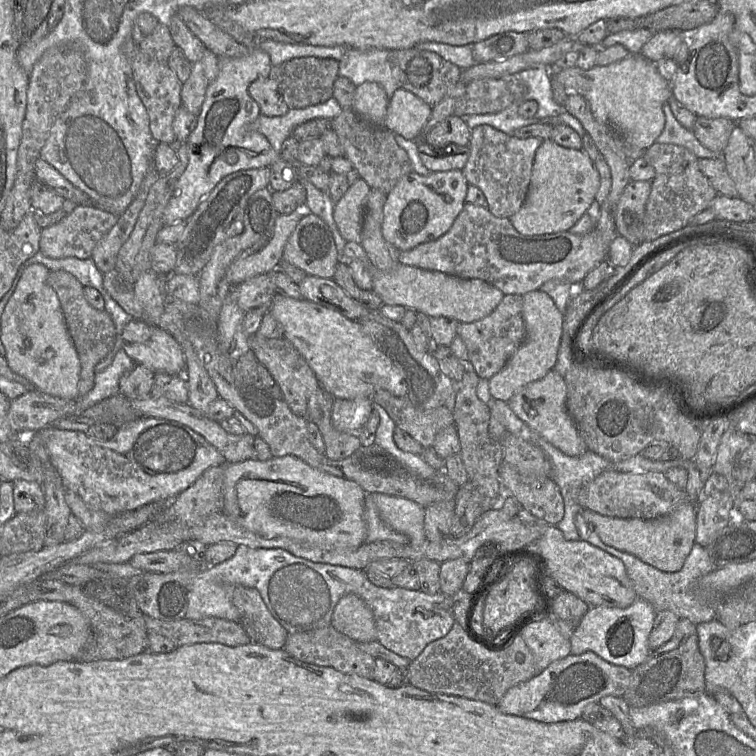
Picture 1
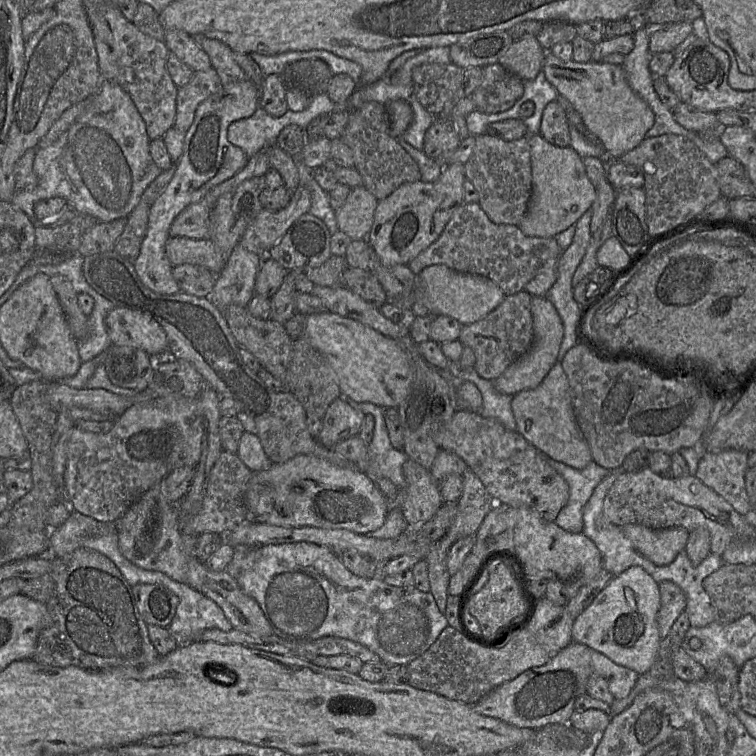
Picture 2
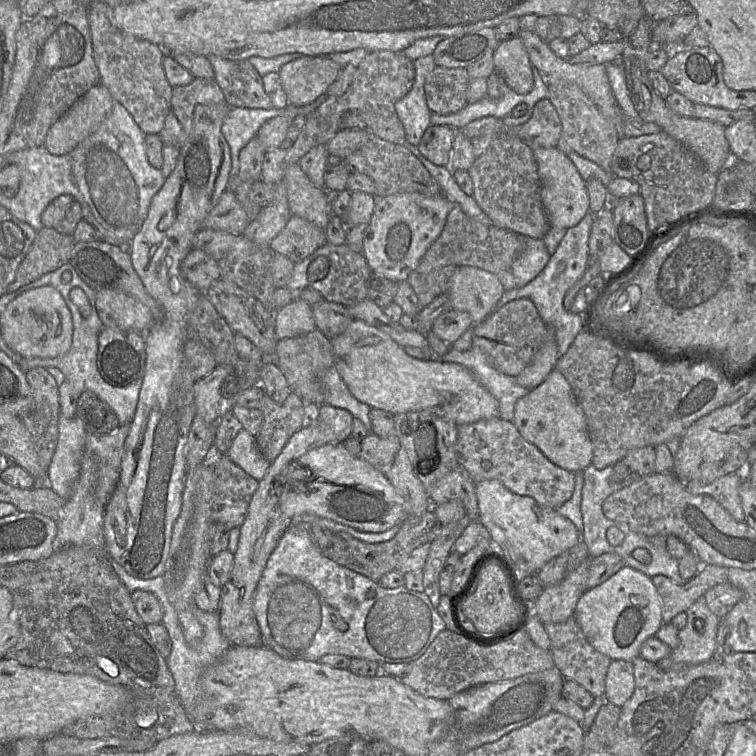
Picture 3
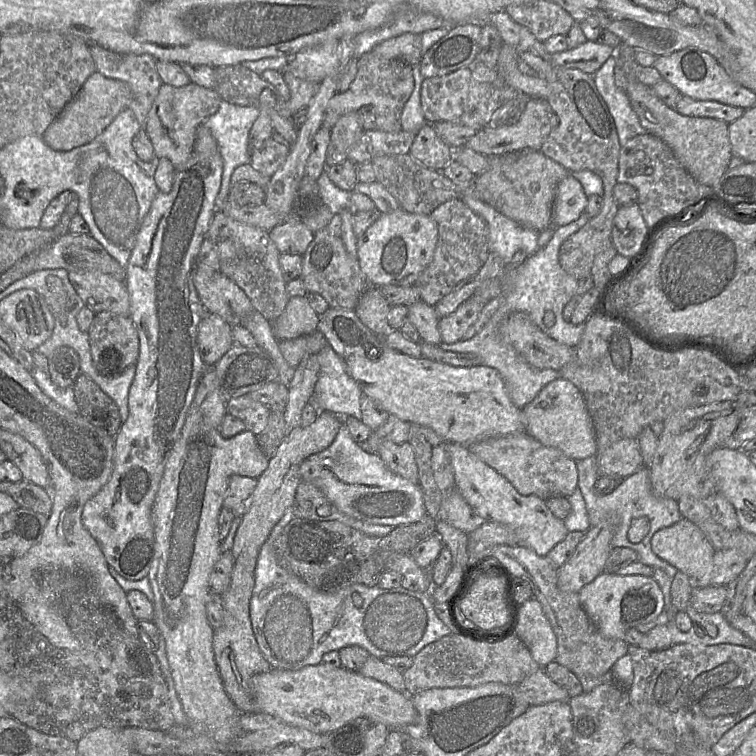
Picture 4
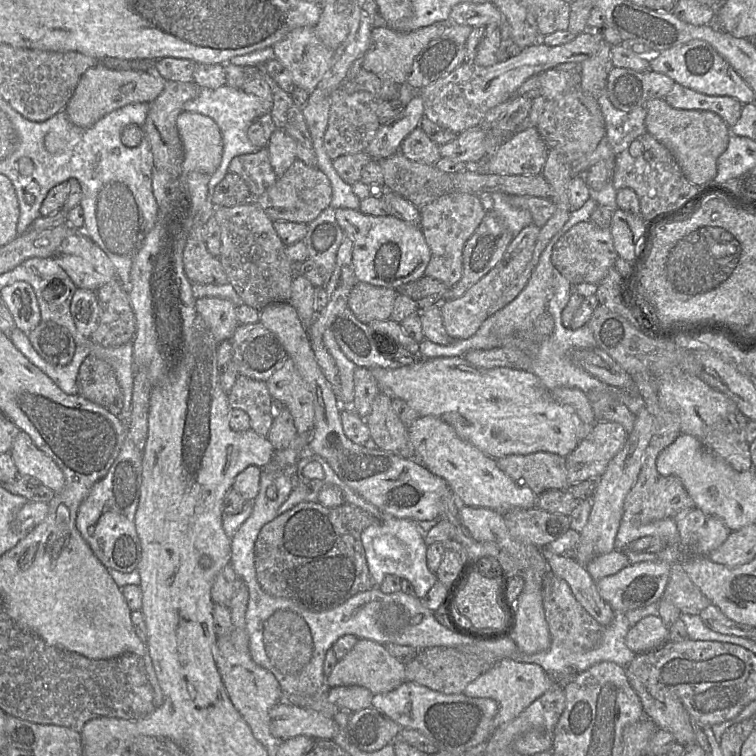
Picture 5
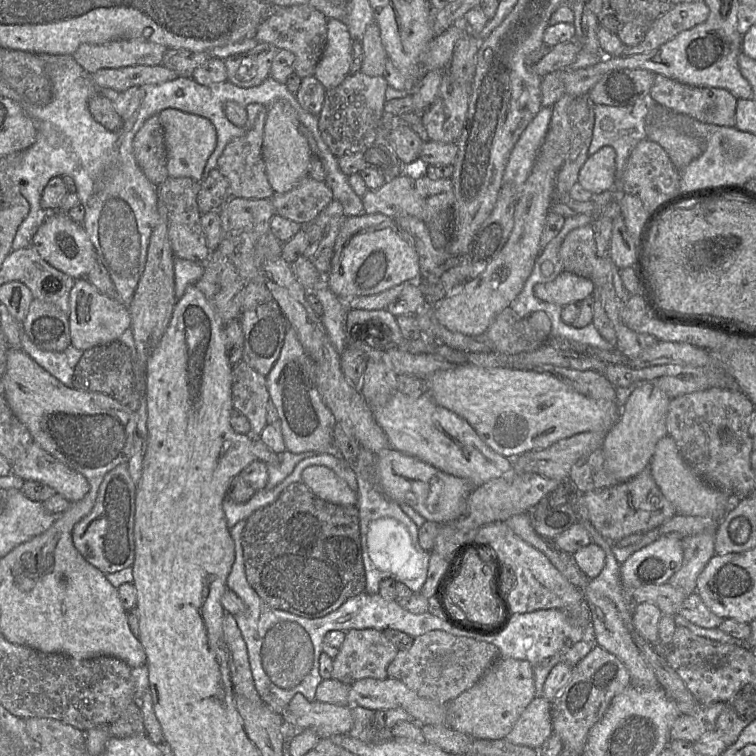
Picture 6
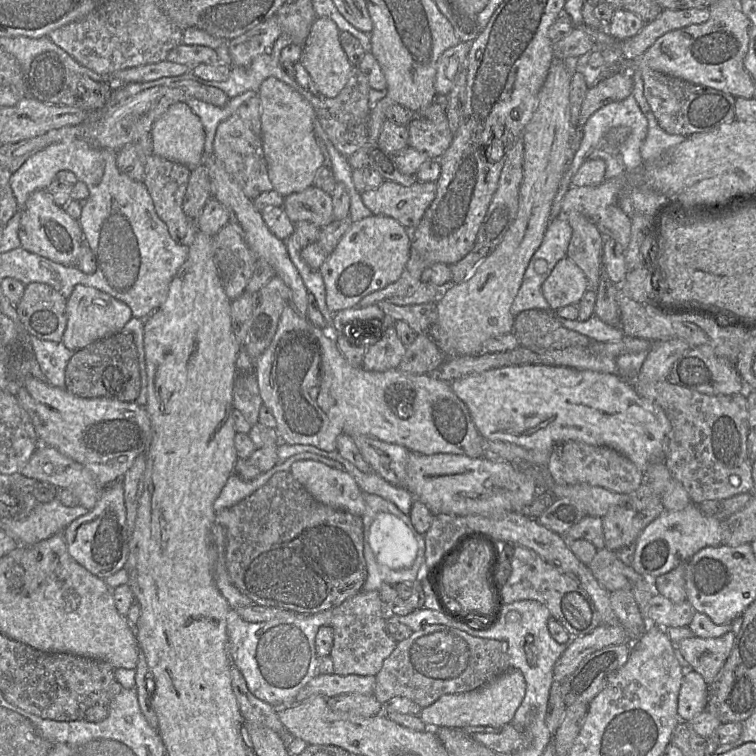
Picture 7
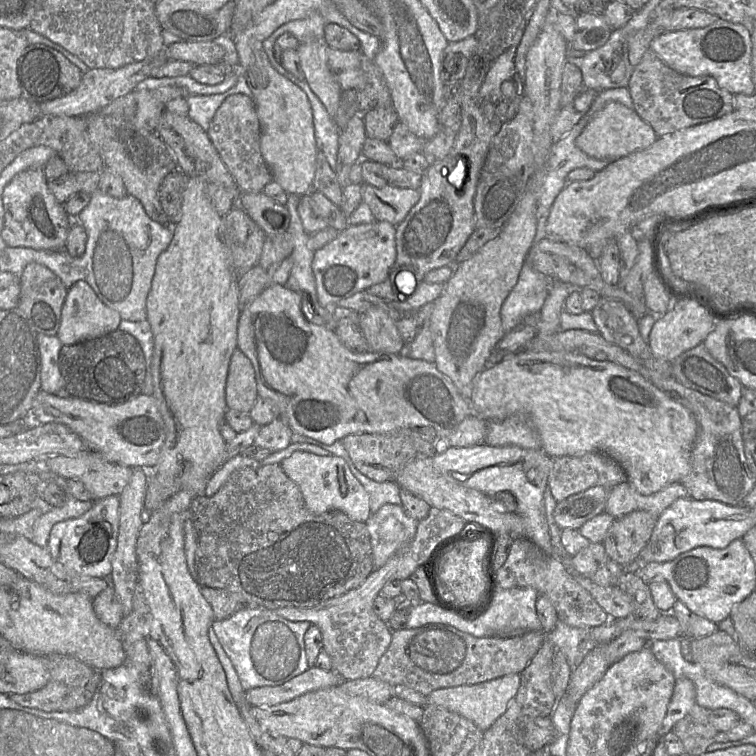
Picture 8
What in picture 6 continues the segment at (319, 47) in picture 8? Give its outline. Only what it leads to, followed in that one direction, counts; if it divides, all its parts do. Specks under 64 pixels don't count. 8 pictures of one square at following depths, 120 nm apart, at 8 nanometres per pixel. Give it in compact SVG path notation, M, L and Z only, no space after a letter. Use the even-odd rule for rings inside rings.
M335 18L328 19L325 48L314 72L326 90L338 86L349 75L352 42L346 24Z

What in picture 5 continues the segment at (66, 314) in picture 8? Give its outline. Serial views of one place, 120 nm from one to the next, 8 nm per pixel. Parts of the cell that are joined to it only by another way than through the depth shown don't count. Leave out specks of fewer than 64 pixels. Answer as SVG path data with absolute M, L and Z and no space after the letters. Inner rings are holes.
M77 288L73 294L71 315L77 330L86 338L91 338L98 327L100 307L95 291Z

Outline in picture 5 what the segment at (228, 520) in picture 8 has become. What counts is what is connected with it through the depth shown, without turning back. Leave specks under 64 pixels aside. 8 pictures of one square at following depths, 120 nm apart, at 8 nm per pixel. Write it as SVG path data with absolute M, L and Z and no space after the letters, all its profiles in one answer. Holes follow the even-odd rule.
M319 501L300 502L266 523L254 545L257 580L271 596L290 599L301 607L322 612L375 587L361 540L362 532L377 522L362 508L344 502L327 507Z

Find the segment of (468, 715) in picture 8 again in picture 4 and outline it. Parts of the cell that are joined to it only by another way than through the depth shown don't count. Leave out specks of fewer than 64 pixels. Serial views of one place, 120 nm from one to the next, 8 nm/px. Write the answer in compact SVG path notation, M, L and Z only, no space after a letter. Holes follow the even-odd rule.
M545 667L539 668L518 683L516 687L529 706L537 706L554 701L568 703L570 699L568 693L549 678Z

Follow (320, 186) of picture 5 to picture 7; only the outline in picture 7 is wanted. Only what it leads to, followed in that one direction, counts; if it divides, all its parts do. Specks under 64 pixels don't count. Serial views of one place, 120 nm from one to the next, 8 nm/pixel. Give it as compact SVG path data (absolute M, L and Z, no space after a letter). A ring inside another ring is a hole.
M314 185L285 196L282 207L293 223L309 221L321 228L334 220L332 196Z

